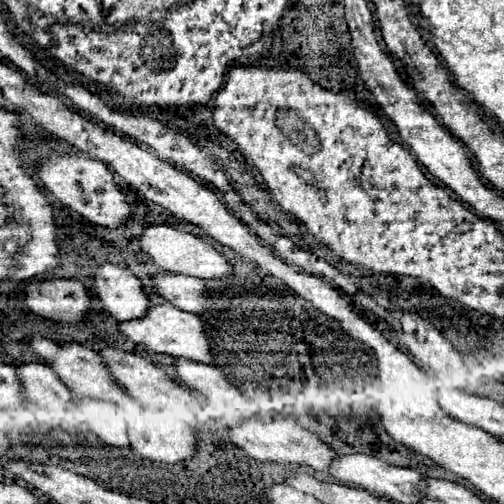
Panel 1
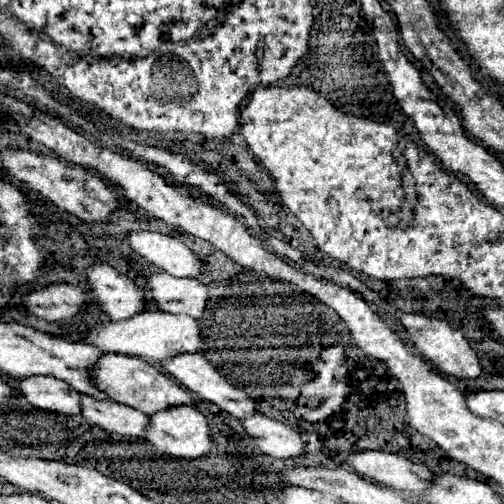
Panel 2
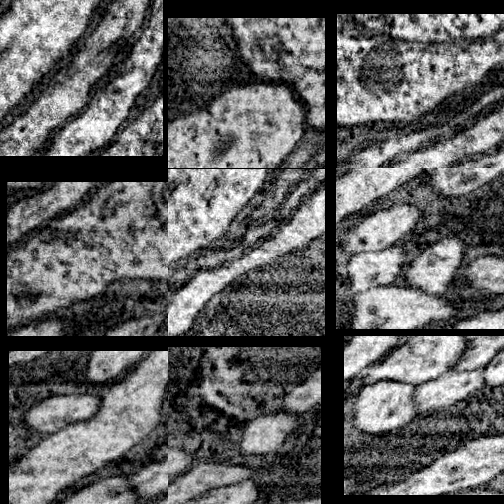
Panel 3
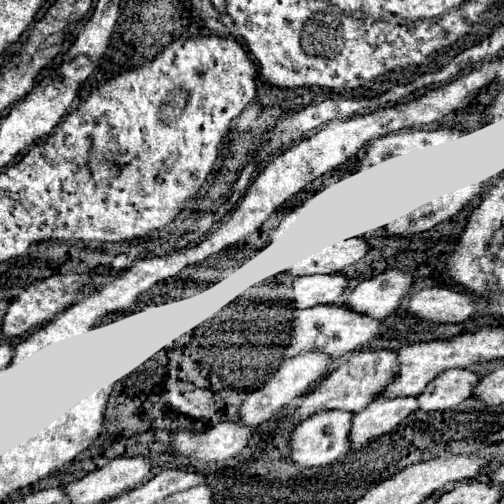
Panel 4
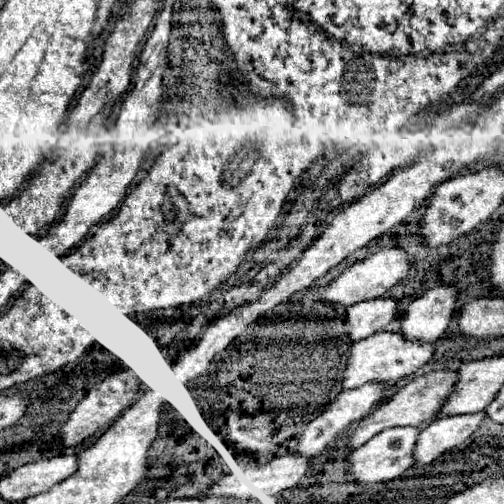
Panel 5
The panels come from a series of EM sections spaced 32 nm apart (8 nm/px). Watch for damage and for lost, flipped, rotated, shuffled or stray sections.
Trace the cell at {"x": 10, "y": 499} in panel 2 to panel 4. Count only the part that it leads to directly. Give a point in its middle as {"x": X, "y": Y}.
{"x": 468, "y": 497}

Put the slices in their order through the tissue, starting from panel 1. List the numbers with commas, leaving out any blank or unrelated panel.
1, 5, 4, 3, 2

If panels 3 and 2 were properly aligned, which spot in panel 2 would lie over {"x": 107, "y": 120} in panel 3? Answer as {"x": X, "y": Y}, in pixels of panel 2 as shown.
{"x": 442, "y": 145}

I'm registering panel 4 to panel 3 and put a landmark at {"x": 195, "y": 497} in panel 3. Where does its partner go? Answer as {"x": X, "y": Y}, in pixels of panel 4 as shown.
{"x": 158, "y": 503}

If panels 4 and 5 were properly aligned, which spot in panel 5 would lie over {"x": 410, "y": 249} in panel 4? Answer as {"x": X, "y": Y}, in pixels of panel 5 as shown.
{"x": 458, "y": 253}

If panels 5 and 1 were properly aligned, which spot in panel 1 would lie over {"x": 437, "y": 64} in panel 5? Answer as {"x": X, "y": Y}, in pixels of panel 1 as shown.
{"x": 77, "y": 41}

